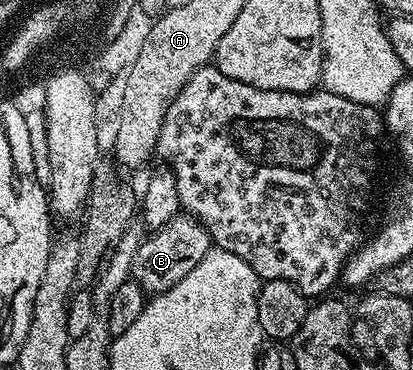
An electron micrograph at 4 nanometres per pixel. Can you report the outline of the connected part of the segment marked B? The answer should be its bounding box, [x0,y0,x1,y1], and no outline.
[131,215,213,295]

